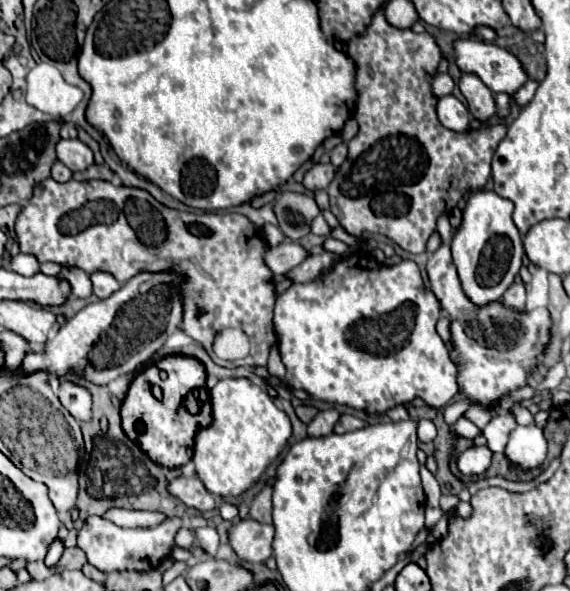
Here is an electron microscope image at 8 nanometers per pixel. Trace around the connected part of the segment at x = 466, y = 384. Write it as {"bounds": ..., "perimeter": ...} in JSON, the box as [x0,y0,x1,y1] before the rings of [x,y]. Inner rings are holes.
{"bounds":[426,243,550,405],"perimeter":[[[442,243],[426,265],[430,287],[442,309],[452,317],[452,347],[450,357],[458,367],[458,385],[472,401],[482,405],[492,405],[504,393],[526,385],[526,379],[534,365],[542,359],[542,349],[548,343],[550,317],[546,309],[536,309],[532,313],[516,313],[502,305],[502,301],[490,303],[486,307],[476,307],[464,295],[460,279],[452,261],[450,245]]]}

